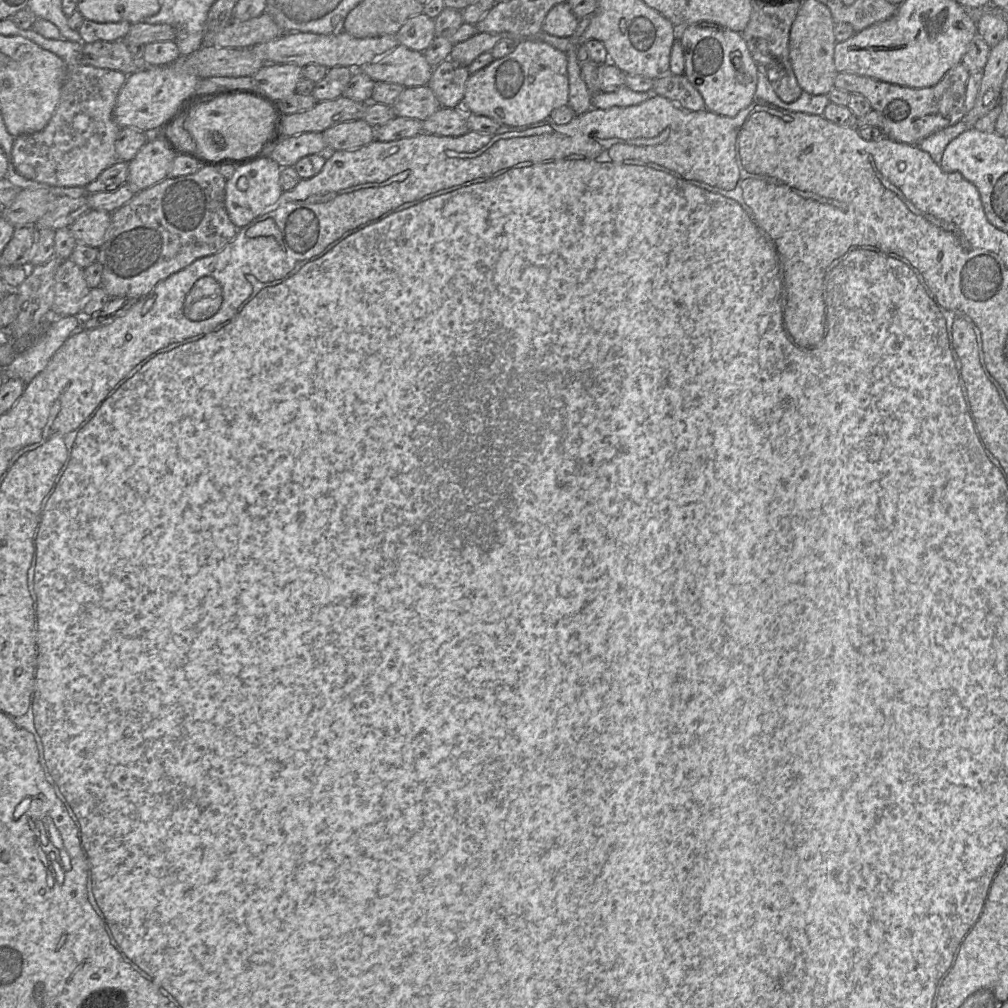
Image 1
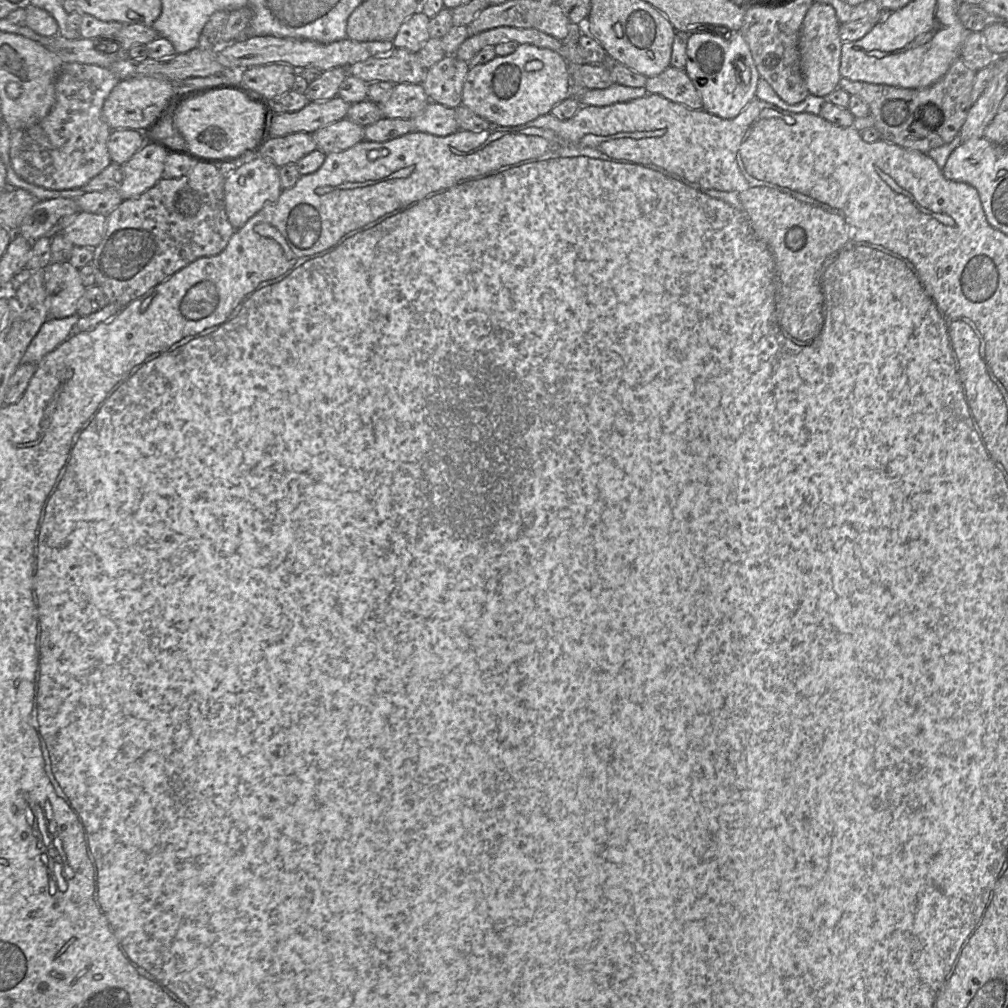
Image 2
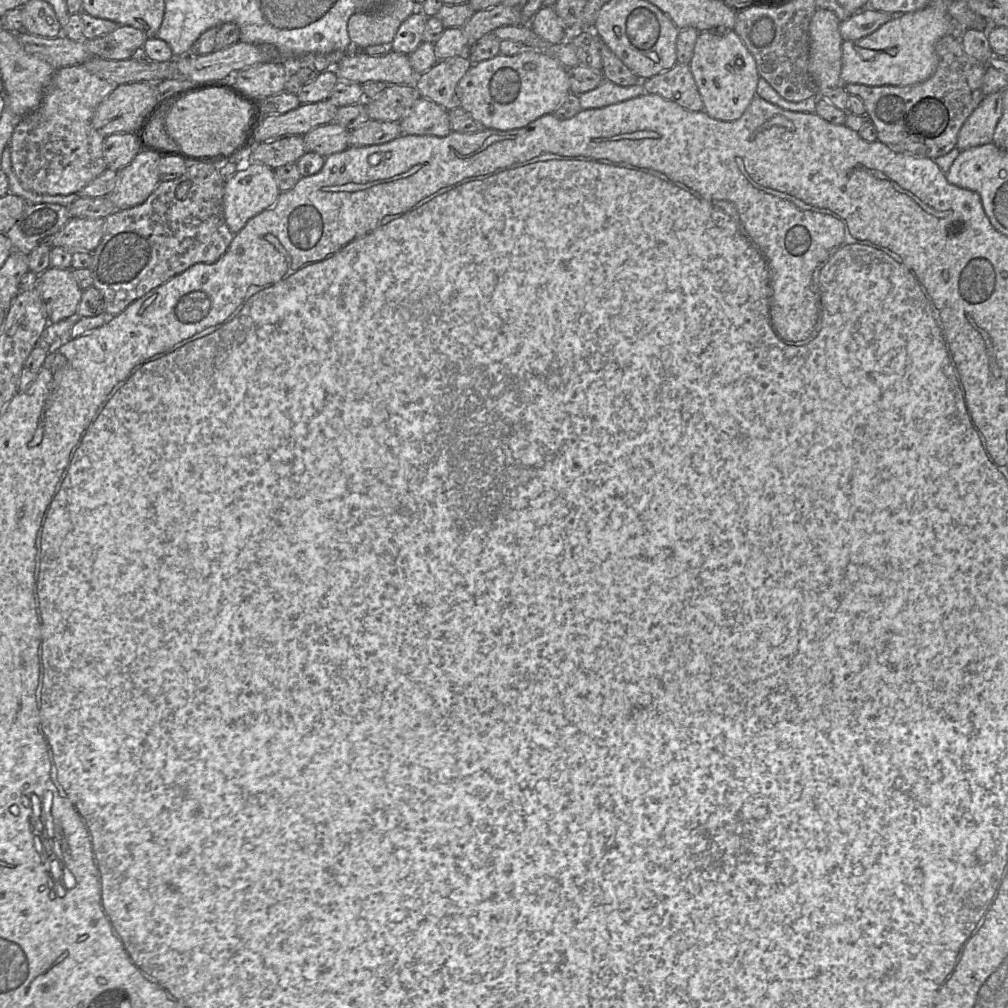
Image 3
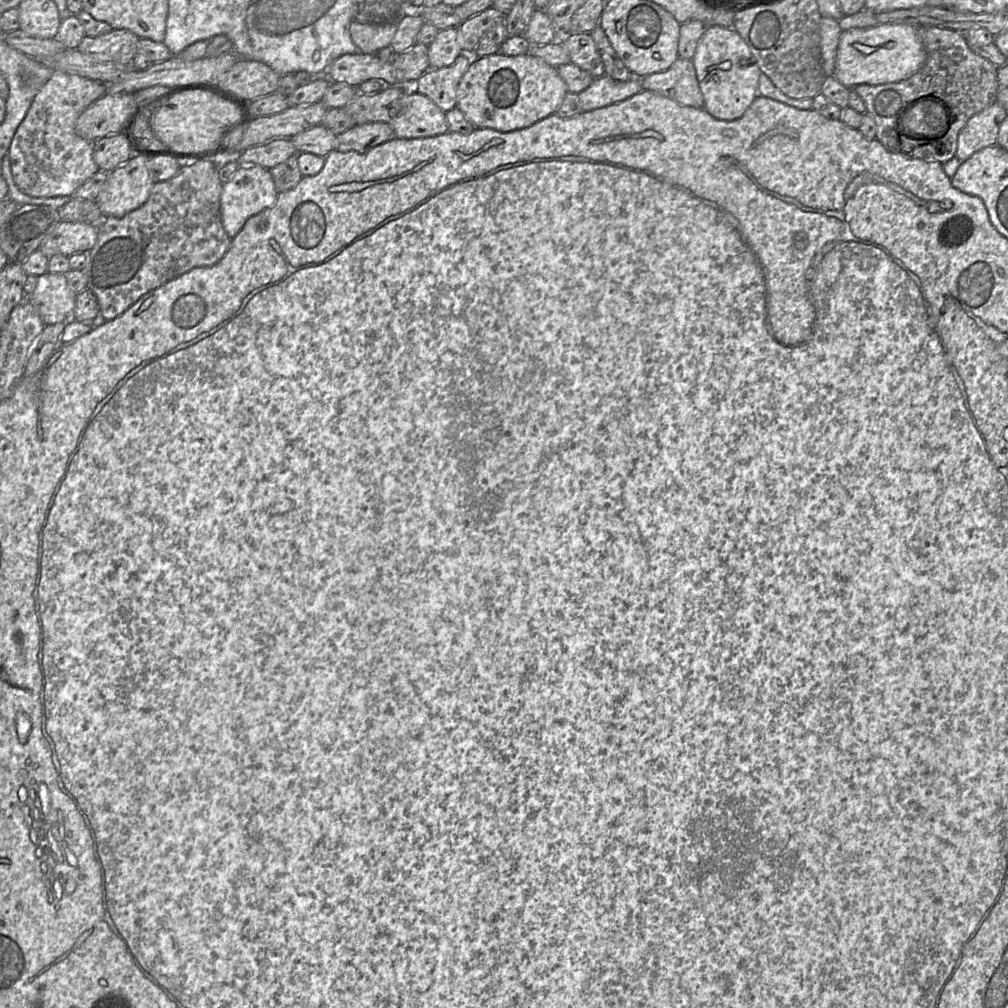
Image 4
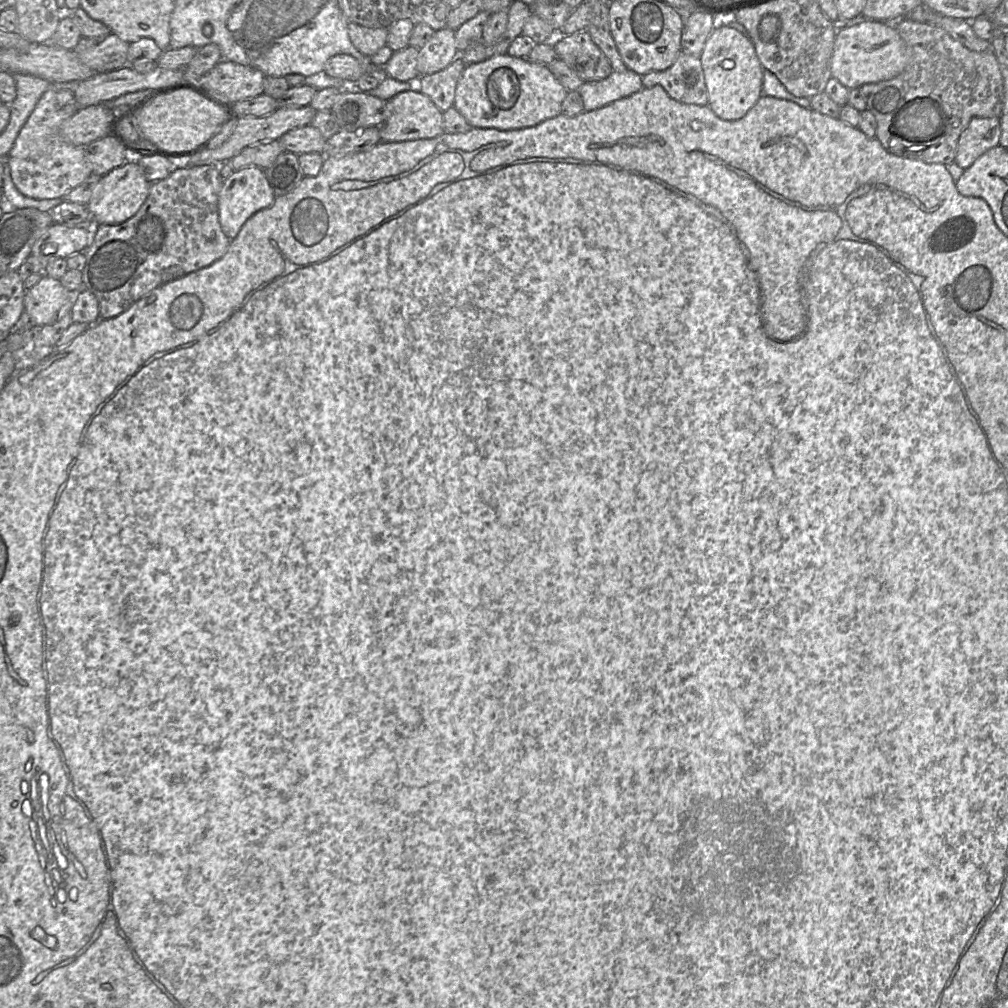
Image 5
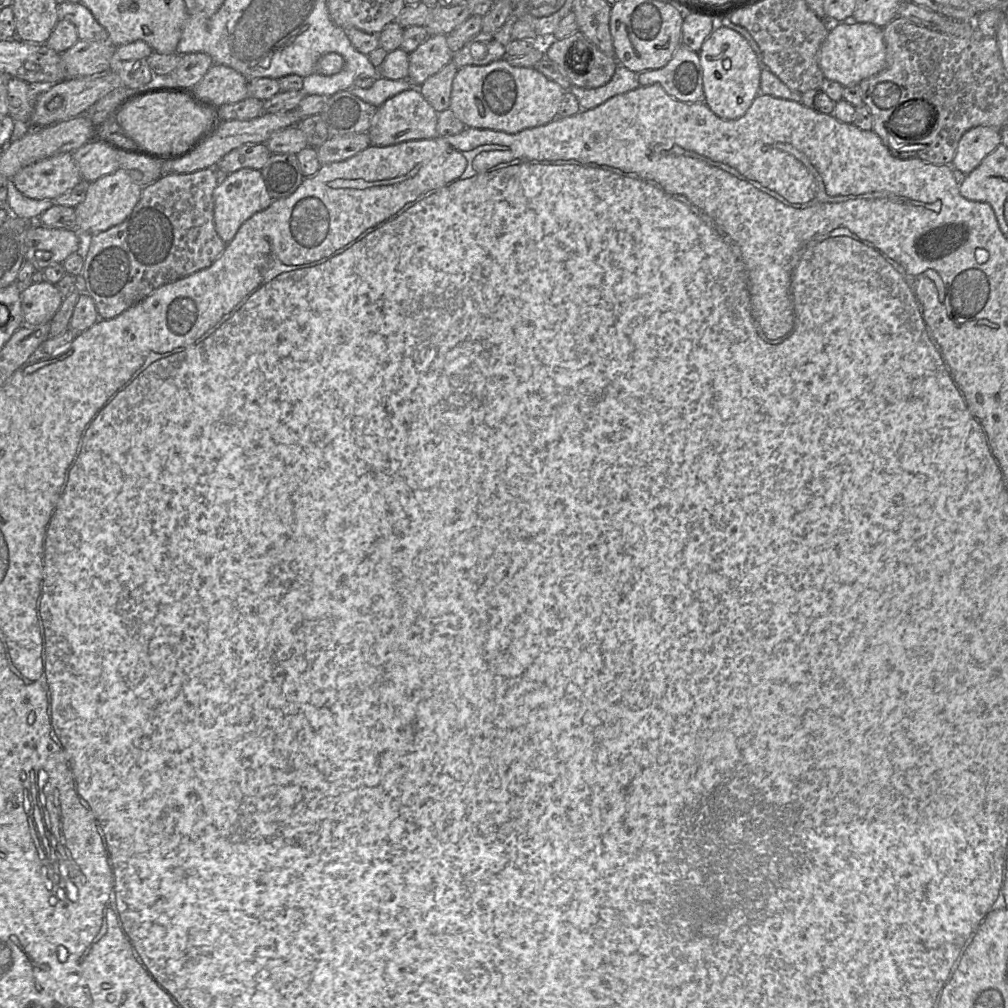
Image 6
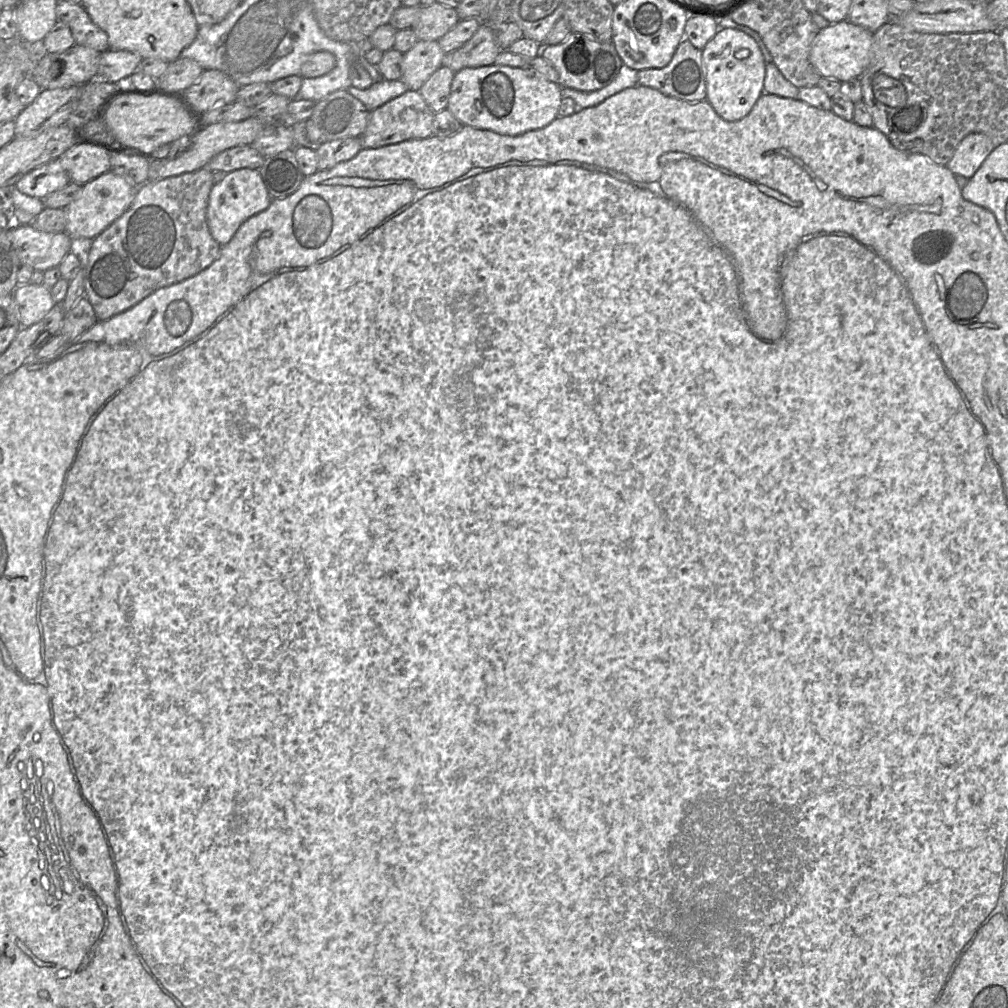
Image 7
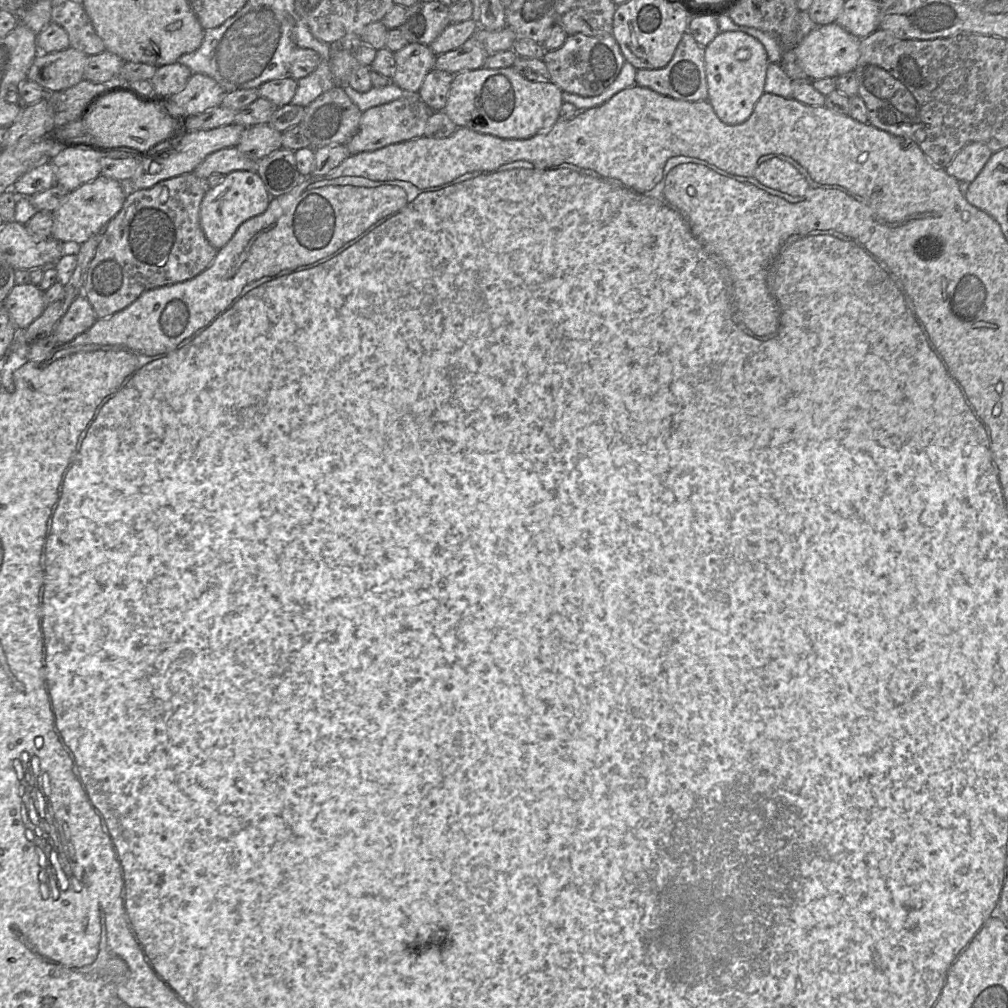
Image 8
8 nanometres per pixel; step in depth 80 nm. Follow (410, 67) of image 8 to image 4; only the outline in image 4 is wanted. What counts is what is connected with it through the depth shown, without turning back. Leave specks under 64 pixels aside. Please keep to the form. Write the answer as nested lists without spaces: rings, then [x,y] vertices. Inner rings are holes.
[[[457,27],[438,32],[435,40],[428,46],[430,68],[450,66],[463,53],[457,36]]]

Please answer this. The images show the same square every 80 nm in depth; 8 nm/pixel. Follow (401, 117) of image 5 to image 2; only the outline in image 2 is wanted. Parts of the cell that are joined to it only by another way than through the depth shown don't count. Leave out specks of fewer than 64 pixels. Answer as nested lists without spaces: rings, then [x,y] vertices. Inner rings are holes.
[[[430,101],[427,106],[412,119],[413,130],[436,136],[447,136],[458,131],[455,108]]]

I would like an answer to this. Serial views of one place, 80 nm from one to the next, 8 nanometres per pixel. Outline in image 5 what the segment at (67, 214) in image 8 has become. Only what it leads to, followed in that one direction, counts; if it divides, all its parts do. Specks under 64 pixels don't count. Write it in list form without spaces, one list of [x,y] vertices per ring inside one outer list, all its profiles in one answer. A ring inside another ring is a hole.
[[[135,158],[101,177],[87,204],[93,225],[121,224],[134,216],[148,198],[150,182]]]

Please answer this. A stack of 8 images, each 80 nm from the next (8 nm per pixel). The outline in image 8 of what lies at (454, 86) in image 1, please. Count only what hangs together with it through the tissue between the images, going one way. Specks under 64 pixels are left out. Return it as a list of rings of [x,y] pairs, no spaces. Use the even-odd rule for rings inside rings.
[[[432,69],[424,78],[418,95],[432,111],[444,111],[454,75]]]

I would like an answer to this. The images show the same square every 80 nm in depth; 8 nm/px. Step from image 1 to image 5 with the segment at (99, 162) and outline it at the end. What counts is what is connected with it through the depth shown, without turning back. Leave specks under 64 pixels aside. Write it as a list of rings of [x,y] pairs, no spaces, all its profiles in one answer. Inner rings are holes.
[[[51,83],[37,102],[21,128],[7,158],[15,187],[34,199],[53,199],[66,196],[93,174],[85,154],[85,146],[67,142],[60,133],[62,123],[80,108],[70,89]]]

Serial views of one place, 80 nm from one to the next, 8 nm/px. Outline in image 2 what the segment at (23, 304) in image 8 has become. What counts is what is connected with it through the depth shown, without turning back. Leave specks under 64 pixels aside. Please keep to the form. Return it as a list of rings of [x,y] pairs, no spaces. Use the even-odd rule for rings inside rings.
[[[52,261],[44,269],[44,286],[49,317],[65,318],[77,314],[87,289],[79,269],[69,261]]]

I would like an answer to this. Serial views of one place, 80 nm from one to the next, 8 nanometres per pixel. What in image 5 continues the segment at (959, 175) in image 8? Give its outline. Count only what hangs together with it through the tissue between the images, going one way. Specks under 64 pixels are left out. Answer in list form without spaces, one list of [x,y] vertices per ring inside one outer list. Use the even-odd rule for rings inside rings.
[[[974,117],[958,139],[954,162],[964,170],[981,155],[999,145],[1001,136],[1000,117]]]

